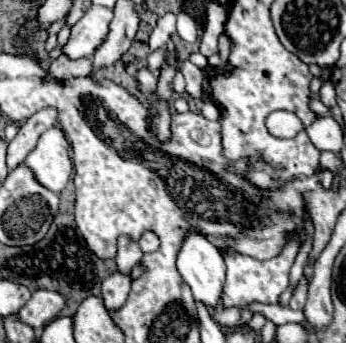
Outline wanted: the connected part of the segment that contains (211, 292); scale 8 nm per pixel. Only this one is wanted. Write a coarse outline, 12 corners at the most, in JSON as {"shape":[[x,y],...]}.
{"shape":[[188,234],[176,266],[194,298],[216,310],[226,278],[220,250]]}

